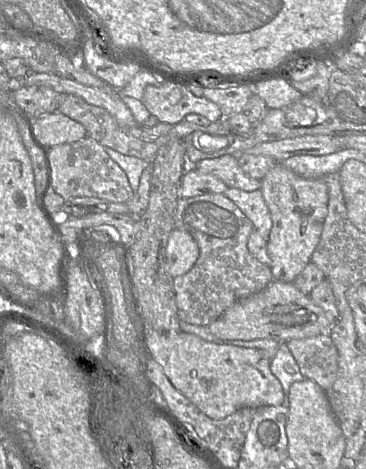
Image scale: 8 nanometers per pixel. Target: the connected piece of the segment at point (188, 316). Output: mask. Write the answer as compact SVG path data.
M205 193L190 198L179 198L174 228L190 233L199 247L199 257L192 269L173 279L180 321L208 326L237 301L260 292L273 281L270 267L259 262L248 250L248 238L255 229L252 221L224 193Z

